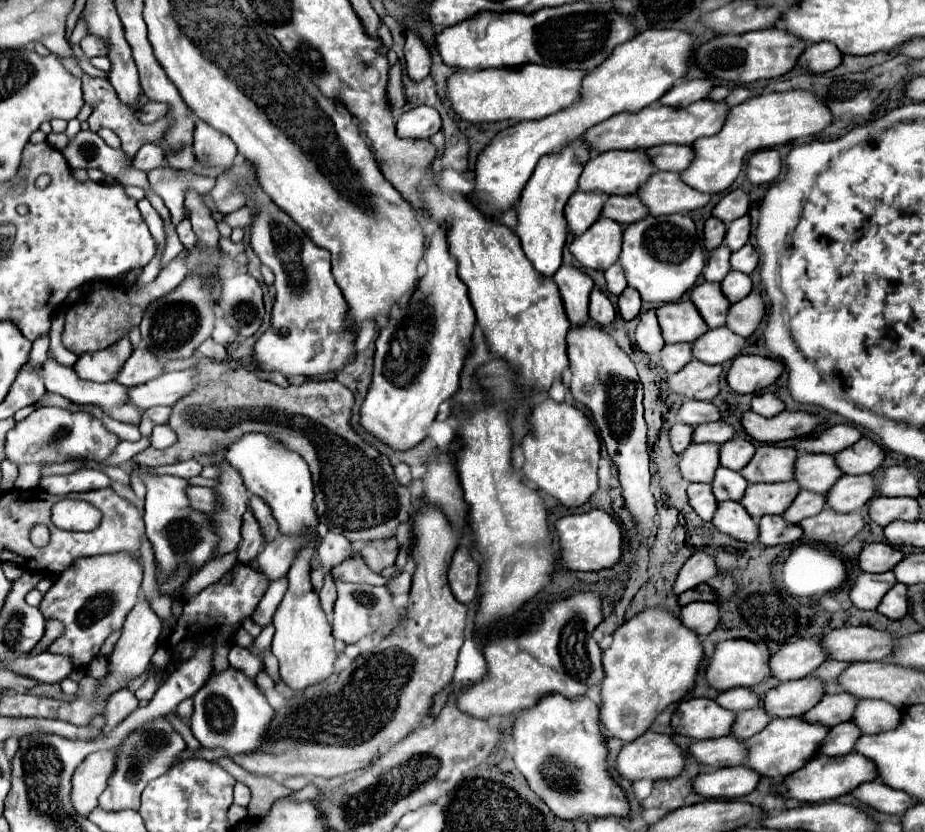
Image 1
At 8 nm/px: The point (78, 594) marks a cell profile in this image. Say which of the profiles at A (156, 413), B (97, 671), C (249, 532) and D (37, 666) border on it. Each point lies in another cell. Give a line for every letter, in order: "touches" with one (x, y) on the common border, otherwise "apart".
A: apart
B: touches (90, 661)
C: apart
D: touches (64, 654)

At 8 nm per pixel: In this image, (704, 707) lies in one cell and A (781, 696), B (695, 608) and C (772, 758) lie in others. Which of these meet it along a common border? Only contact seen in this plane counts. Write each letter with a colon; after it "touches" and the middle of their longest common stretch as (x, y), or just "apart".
A: apart
B: apart
C: apart

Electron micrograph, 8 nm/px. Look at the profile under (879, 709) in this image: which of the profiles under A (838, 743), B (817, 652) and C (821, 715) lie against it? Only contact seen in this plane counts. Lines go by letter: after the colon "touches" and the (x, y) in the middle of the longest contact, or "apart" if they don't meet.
A: touches (857, 727)
B: apart
C: touches (854, 709)

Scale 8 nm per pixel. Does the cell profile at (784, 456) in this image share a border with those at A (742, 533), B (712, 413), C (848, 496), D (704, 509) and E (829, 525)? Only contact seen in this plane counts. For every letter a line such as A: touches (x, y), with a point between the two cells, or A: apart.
A: apart
B: apart
C: apart
D: apart
E: apart

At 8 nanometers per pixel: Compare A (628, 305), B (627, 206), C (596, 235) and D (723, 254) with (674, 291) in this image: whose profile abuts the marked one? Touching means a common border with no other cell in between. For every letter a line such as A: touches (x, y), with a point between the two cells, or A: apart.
A: touches (637, 291)
B: touches (636, 221)
C: touches (620, 245)
D: touches (702, 269)

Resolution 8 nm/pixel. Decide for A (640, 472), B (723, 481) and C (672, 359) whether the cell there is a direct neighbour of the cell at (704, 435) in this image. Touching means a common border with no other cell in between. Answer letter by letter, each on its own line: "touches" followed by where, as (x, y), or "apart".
A: apart
B: apart
C: apart

